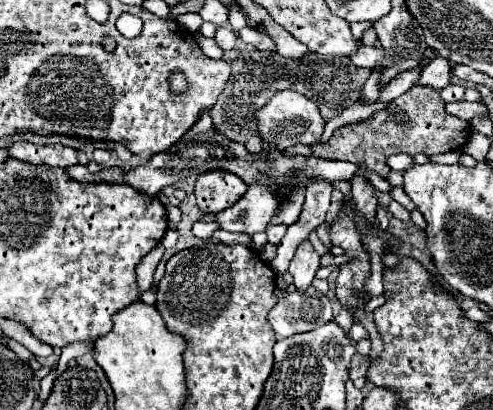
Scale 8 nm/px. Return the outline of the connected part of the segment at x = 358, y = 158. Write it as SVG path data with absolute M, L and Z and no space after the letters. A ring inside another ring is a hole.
M414 85L404 95L394 99L384 111L374 113L370 119L340 127L326 143L314 143L312 153L324 159L350 161L356 165L364 165L366 169L376 173L376 153L390 157L394 153L418 155L424 153L428 157L462 149L472 135L472 127L468 121L462 121L454 115L448 115L444 109L444 101L440 99L436 89Z

